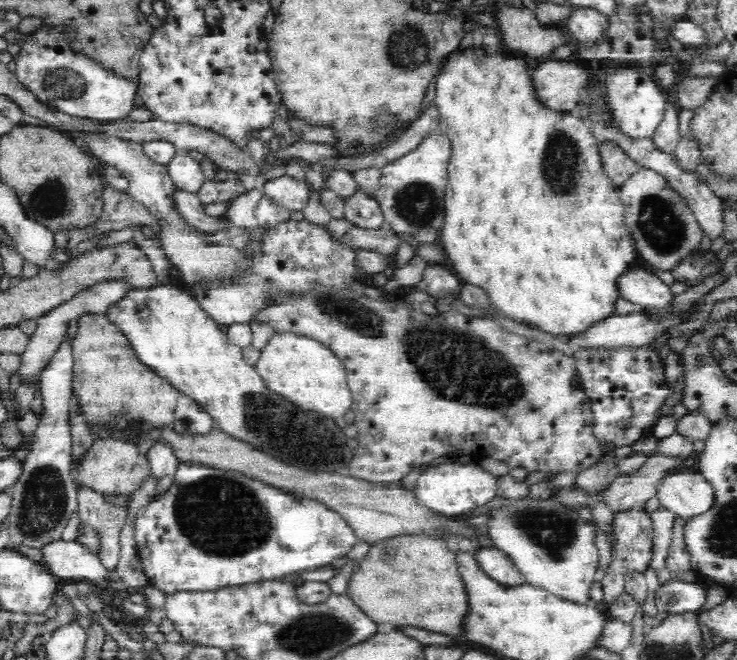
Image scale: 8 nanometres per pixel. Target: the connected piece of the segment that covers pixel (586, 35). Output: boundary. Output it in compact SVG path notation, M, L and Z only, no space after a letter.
M594 8L573 9L563 22L574 39L598 39L608 27L608 17Z

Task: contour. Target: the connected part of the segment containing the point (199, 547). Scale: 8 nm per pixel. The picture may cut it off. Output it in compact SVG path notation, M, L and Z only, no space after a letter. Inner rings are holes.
M179 463L170 490L152 500L146 506L144 516L137 520L136 543L146 586L156 588L166 596L182 591L217 591L276 580L300 570L324 568L331 561L344 557L359 543L345 520L316 500L299 498L234 471L189 463Z

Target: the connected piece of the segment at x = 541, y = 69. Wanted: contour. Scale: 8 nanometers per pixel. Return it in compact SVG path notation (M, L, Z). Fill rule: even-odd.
M575 59L567 61L547 61L531 70L529 78L538 104L559 113L573 112L574 102L579 98L579 91L584 86L585 64Z

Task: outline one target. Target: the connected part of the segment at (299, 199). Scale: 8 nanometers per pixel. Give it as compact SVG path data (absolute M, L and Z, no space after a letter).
M283 175L265 182L263 194L268 195L275 203L286 207L289 211L302 211L310 196L310 186L305 181L301 181Z

